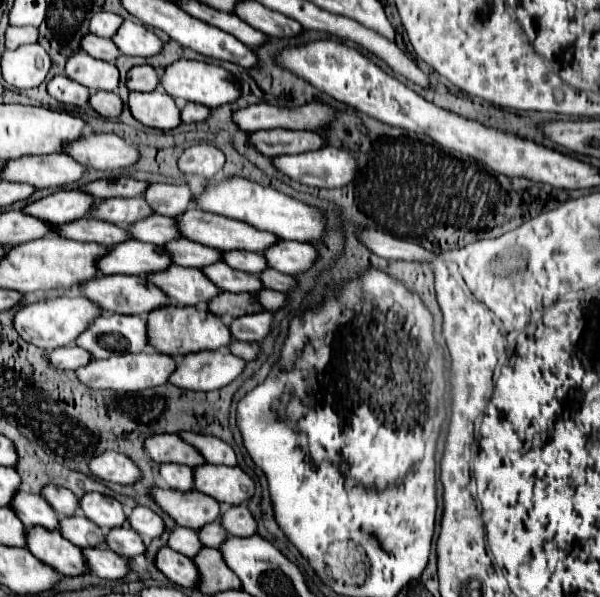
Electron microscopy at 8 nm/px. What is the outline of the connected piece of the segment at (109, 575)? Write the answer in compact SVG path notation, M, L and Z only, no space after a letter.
M88 547L82 549L84 561L90 569L90 573L104 577L104 579L122 579L128 573L126 559L110 551L108 547Z

